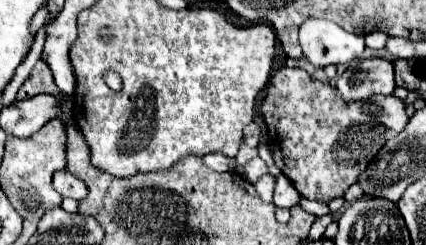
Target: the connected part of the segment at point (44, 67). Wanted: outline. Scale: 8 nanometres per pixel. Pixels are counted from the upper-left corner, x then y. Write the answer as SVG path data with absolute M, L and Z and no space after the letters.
M41 59L37 61L37 65L33 67L33 73L27 77L27 81L23 83L23 87L19 89L17 93L17 99L23 101L23 99L31 99L35 95L41 95L41 93L47 93L47 95L53 95L57 97L61 103L69 101L69 95L63 93L55 81L53 81L53 73L49 69L49 65Z

